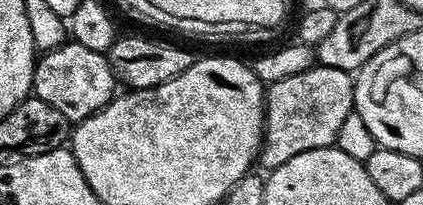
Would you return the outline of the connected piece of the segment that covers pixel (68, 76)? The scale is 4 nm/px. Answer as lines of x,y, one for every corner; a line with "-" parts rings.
66,41
54,51
46,51
36,60
33,69
33,89
32,94
36,98
47,101
47,105
52,105
54,109
59,109
63,117
67,117
70,124
76,125
82,119
91,117
96,111
102,111
115,97
118,90
119,80
113,73
113,66
102,52
95,49
87,49
87,45
79,45
72,41

